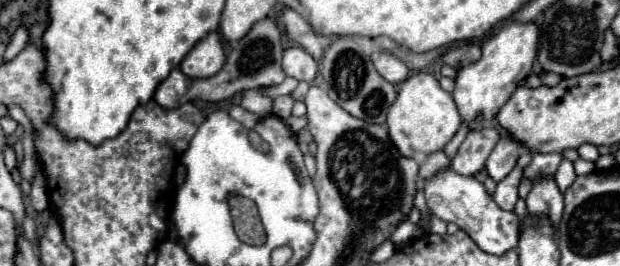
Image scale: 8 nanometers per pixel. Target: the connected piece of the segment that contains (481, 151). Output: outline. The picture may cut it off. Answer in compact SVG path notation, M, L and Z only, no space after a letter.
M484 127L482 131L470 131L460 145L456 157L452 159L450 169L456 171L458 175L468 175L474 177L486 163L486 157L498 143L500 133L494 127Z

